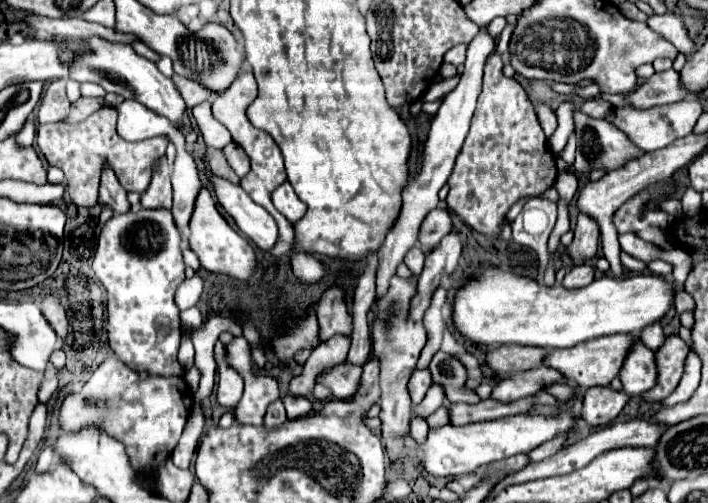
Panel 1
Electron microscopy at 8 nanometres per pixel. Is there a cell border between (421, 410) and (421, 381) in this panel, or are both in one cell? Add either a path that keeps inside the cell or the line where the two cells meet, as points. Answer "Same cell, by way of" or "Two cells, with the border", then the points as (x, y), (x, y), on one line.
Two cells, with the border (413, 405), (421, 404), (422, 400), (425, 400), (426, 394), (429, 392), (429, 389), (433, 386), (433, 384)

